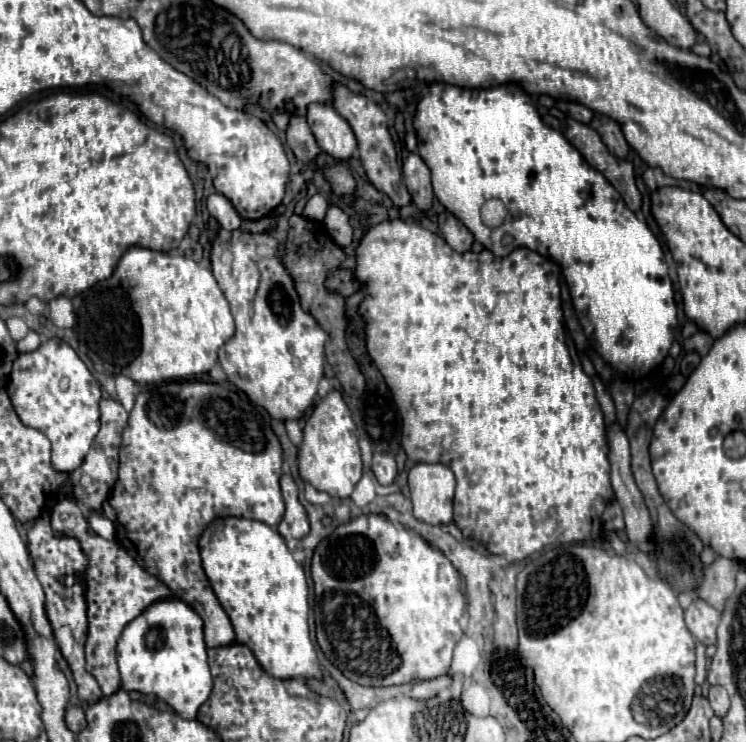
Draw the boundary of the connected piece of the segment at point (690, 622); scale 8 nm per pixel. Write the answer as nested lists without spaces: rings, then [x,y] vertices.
[[[696,598],[686,610],[686,628],[702,646],[710,646],[716,642],[718,622],[720,612],[710,604],[706,604],[702,598]]]

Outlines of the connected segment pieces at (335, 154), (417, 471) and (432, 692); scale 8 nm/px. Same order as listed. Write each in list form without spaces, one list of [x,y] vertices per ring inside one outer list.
[[[312,102],[306,112],[308,126],[320,148],[334,160],[348,160],[356,148],[356,138],[350,124],[330,106]]]
[[[416,464],[408,472],[414,516],[428,524],[452,522],[454,474],[444,464]]]
[[[440,676],[434,680],[424,680],[424,682],[416,682],[410,690],[410,698],[414,700],[430,700],[434,698],[440,690],[450,686],[450,676]]]

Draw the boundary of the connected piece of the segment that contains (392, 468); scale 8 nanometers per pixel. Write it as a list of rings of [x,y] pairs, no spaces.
[[[376,452],[372,456],[372,470],[380,484],[392,484],[396,476],[396,460],[388,452]]]

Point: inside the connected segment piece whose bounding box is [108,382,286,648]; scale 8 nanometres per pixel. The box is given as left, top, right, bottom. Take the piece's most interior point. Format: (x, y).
(192, 452)

